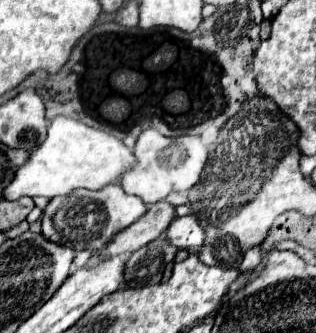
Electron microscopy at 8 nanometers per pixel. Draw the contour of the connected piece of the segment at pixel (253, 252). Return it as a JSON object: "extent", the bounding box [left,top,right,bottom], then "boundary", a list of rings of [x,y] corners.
{"extent":[238,246,262,274],"boundary":[[[256,246],[256,248],[250,248],[250,250],[244,254],[242,264],[238,266],[240,274],[248,274],[248,272],[252,272],[252,270],[260,264],[260,260],[262,260],[262,256],[260,256],[260,248],[258,248],[258,246]]]}

